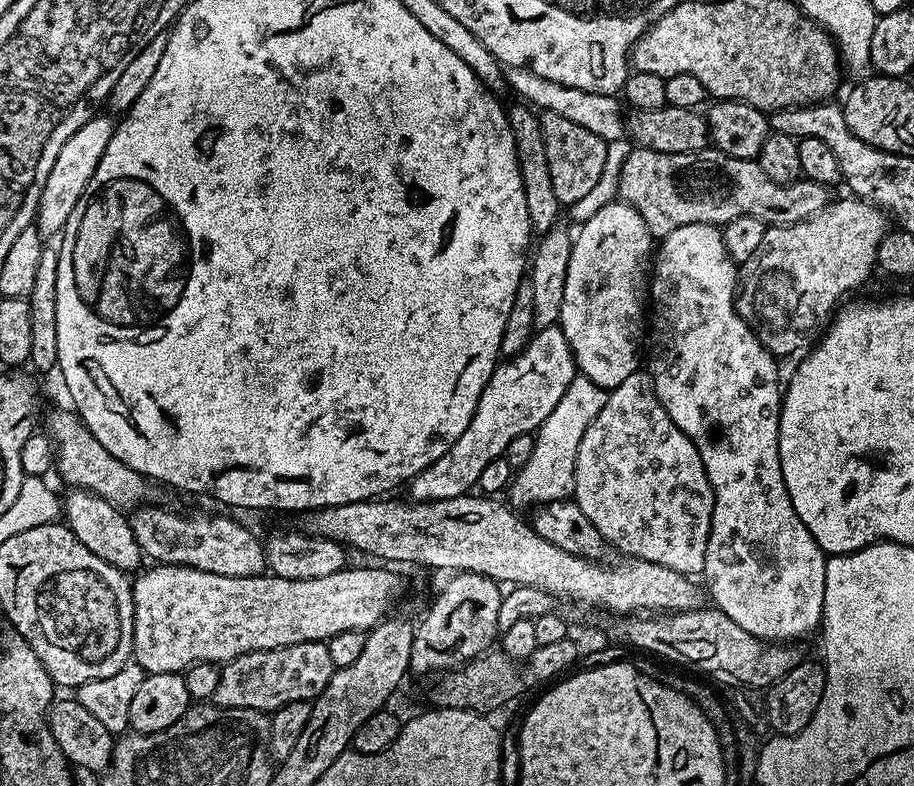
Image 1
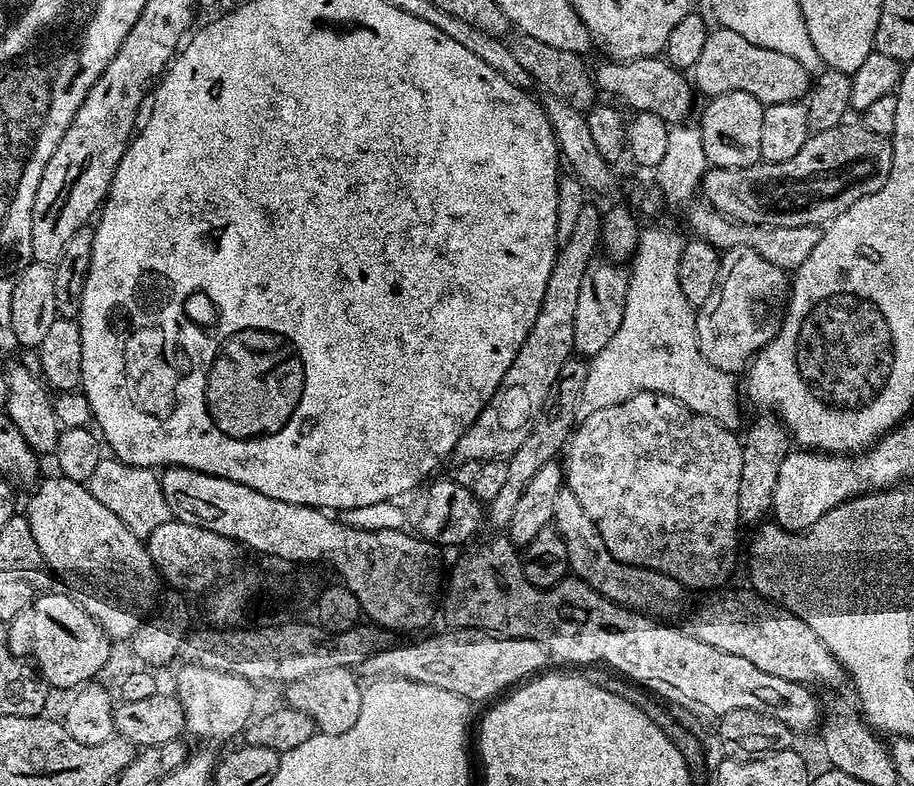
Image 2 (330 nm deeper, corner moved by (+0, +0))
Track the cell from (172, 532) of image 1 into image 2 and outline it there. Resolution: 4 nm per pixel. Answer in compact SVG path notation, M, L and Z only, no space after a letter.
M101 458L94 474L86 481L86 486L106 510L118 514L122 522L130 530L130 534L146 538L158 526L172 519L170 506L166 506L166 494L162 494L160 477L153 469L139 468L115 458Z

